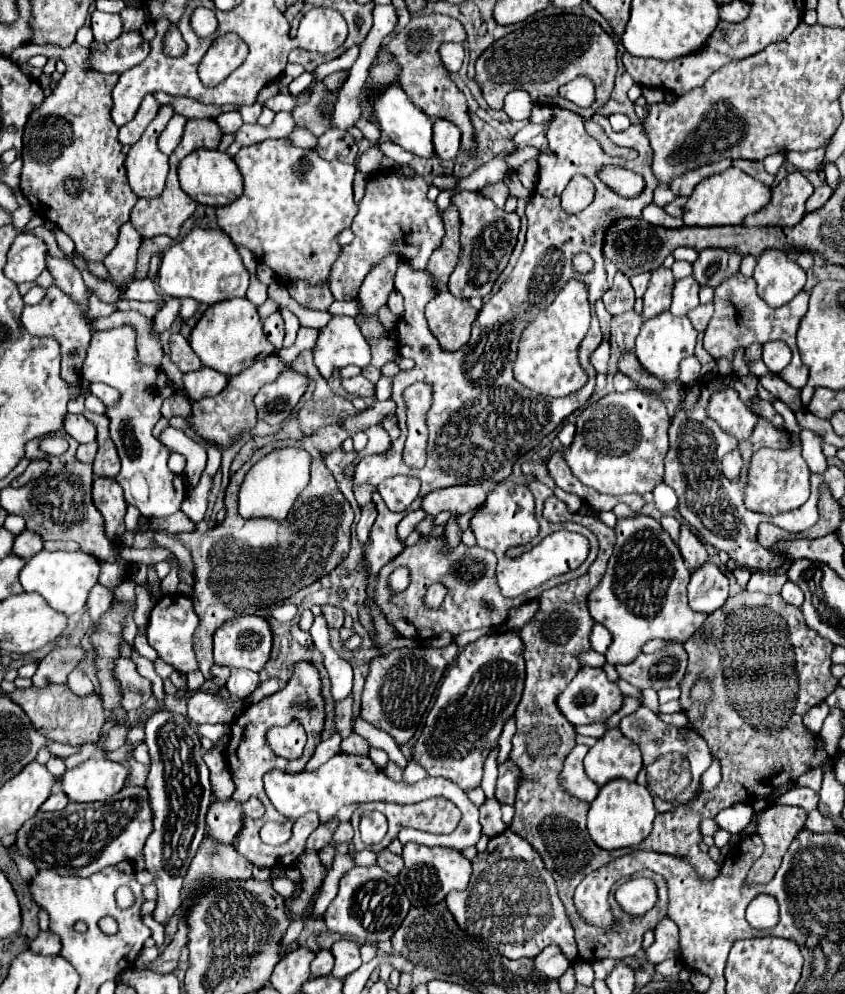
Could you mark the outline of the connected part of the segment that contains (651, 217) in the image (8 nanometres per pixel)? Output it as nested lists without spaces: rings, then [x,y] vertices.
[[[650,203],[650,205],[646,205],[646,207],[642,209],[642,217],[644,217],[648,223],[652,223],[652,225],[662,225],[662,227],[668,227],[668,229],[678,229],[678,227],[684,225],[682,221],[670,217],[662,207],[658,207],[658,205],[654,205],[654,203]]]

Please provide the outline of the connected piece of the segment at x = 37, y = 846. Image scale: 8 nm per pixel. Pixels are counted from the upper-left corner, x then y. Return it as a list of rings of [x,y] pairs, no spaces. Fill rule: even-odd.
[[[124,785],[116,795],[98,803],[70,803],[56,813],[36,813],[18,829],[18,847],[30,857],[38,869],[52,869],[60,875],[88,877],[108,865],[134,859],[144,849],[144,841],[152,833],[152,807],[148,789],[140,785]]]

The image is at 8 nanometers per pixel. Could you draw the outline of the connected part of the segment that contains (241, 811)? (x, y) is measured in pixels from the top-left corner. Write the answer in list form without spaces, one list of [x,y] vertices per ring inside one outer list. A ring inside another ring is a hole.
[[[252,797],[246,803],[214,799],[206,817],[206,823],[208,823],[206,835],[220,843],[232,843],[232,837],[236,837],[238,831],[242,829],[242,815],[260,817],[262,803],[256,797]]]

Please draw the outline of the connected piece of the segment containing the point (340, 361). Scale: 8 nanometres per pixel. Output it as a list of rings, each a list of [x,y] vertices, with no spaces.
[[[336,315],[318,337],[314,347],[314,363],[324,379],[330,379],[334,369],[346,365],[366,367],[370,363],[370,345],[352,317]]]

